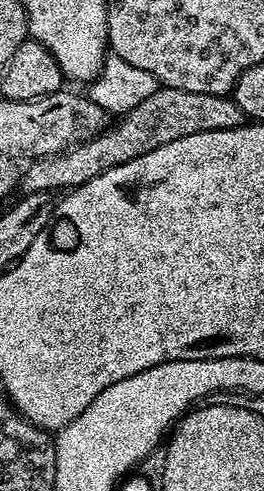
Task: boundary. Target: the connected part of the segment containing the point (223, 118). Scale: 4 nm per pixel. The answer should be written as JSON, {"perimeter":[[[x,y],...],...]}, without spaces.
{"perimeter":[[[158,86],[151,97],[120,116],[103,134],[57,155],[44,155],[42,159],[32,160],[20,176],[19,187],[26,195],[55,193],[60,187],[81,187],[91,181],[91,177],[99,177],[107,173],[107,169],[115,169],[115,165],[127,165],[127,161],[135,161],[135,157],[159,149],[159,145],[171,145],[171,141],[179,141],[179,137],[191,137],[191,133],[219,133],[223,129],[243,127],[246,122],[243,109],[239,109],[229,95],[187,93],[187,89]]]}

